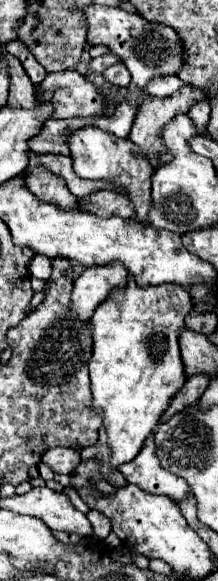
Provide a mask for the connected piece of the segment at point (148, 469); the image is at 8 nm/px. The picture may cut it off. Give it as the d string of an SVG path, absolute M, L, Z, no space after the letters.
M150 434L144 442L144 448L136 456L136 460L118 466L118 472L130 482L136 484L152 494L166 494L172 500L182 500L190 494L190 488L184 478L174 476L172 472L164 470L160 466L160 458L156 456L156 444L154 434Z

